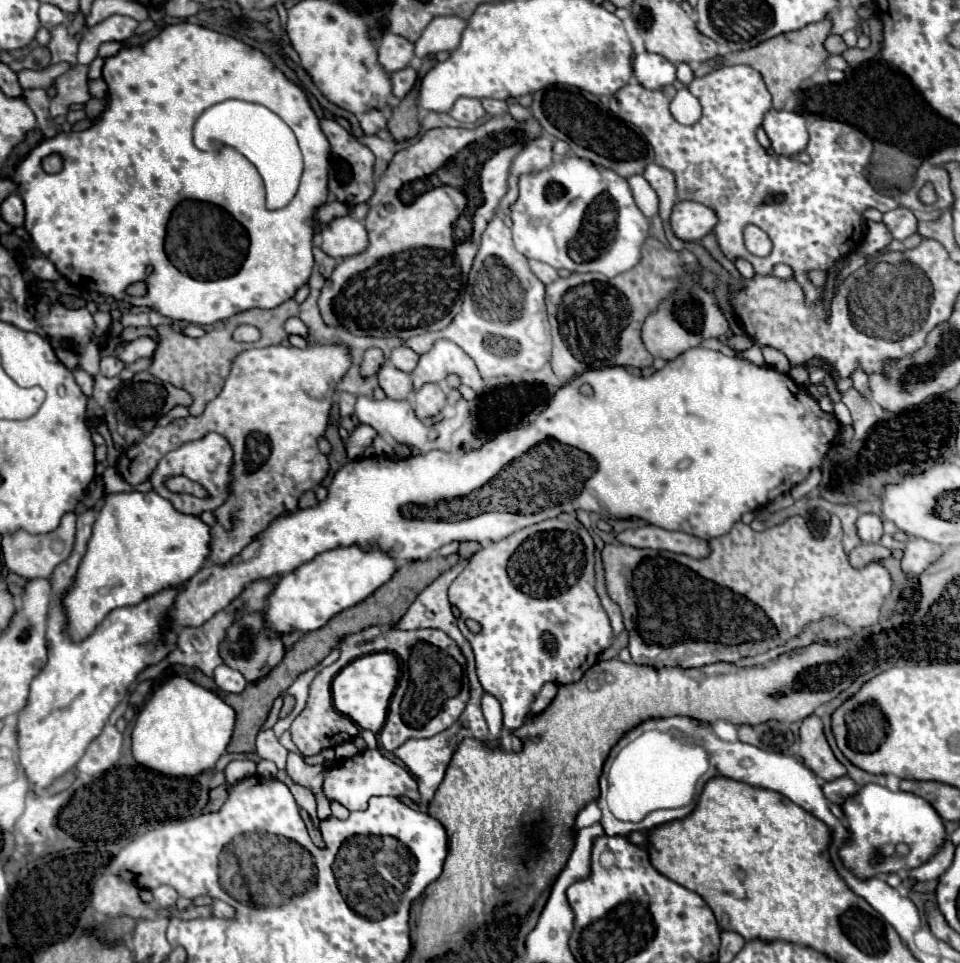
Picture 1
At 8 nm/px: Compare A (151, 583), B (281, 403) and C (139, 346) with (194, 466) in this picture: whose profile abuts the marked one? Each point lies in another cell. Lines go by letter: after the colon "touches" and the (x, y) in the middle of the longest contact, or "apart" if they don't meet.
A: touches (173, 504)
B: touches (201, 439)
C: apart

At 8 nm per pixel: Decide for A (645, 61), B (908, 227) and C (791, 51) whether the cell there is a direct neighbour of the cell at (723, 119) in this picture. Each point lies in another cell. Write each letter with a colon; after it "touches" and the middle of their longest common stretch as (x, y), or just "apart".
A: touches (650, 89)
B: touches (890, 209)
C: touches (759, 75)

